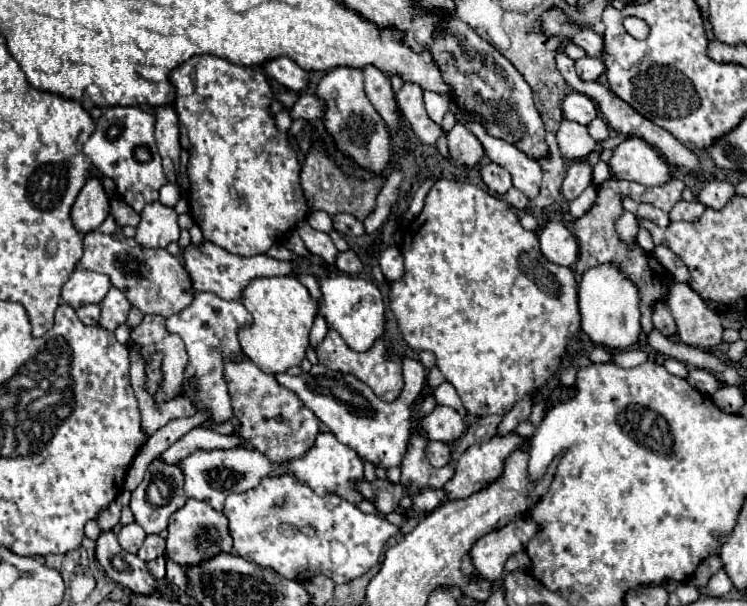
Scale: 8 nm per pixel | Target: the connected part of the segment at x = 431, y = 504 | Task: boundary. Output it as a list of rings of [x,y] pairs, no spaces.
[[[425,489],[421,491],[415,501],[413,501],[413,507],[407,511],[411,517],[415,515],[421,515],[421,513],[427,513],[427,511],[433,511],[441,505],[441,499],[445,497],[443,489]]]

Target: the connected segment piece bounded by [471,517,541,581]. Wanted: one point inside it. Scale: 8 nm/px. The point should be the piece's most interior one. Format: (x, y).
(490, 553)

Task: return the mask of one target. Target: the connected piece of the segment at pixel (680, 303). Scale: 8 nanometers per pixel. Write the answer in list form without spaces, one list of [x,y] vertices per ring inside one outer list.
[[[673,283],[667,295],[669,311],[677,323],[679,339],[697,349],[711,349],[722,342],[723,327],[719,315],[703,303],[703,299],[689,291],[687,283]]]

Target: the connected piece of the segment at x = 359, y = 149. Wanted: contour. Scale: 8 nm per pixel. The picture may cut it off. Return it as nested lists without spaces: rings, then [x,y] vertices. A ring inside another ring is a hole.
[[[351,67],[331,69],[317,85],[317,95],[325,99],[325,127],[327,133],[335,139],[337,149],[349,155],[357,165],[369,169],[371,173],[383,173],[391,161],[391,143],[387,125],[381,115],[373,109],[371,101],[363,91],[363,71]]]

